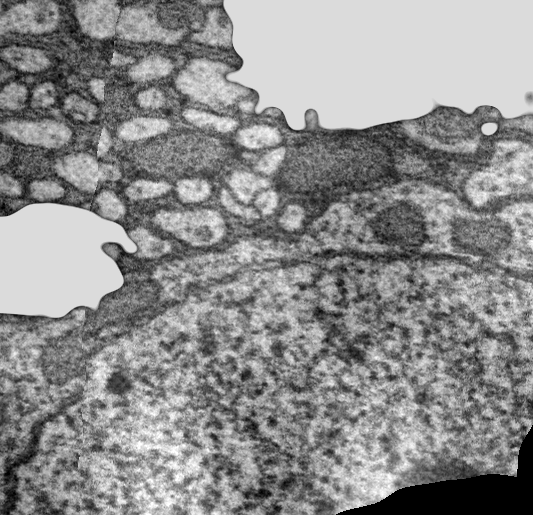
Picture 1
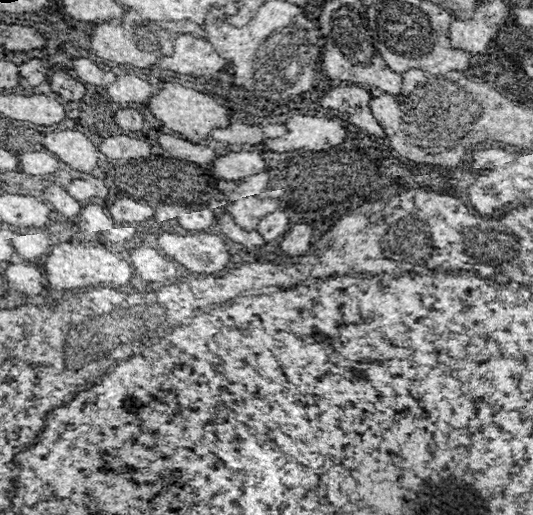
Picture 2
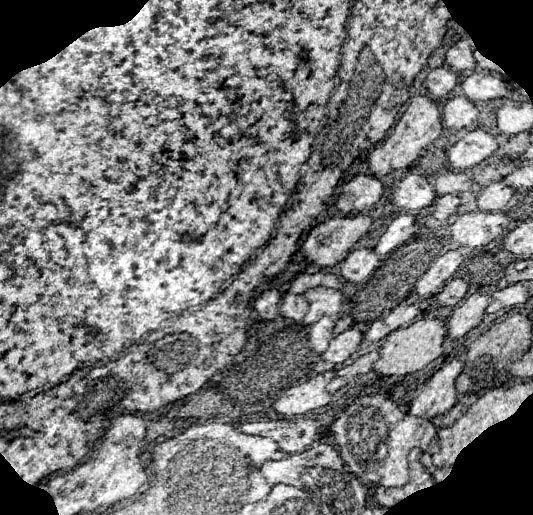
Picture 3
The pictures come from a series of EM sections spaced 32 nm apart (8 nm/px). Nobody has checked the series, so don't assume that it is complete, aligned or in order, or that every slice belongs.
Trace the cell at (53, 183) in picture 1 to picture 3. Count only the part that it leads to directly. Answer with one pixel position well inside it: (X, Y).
(495, 195)

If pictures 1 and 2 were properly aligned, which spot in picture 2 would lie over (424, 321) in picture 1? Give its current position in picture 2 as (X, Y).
(435, 342)

